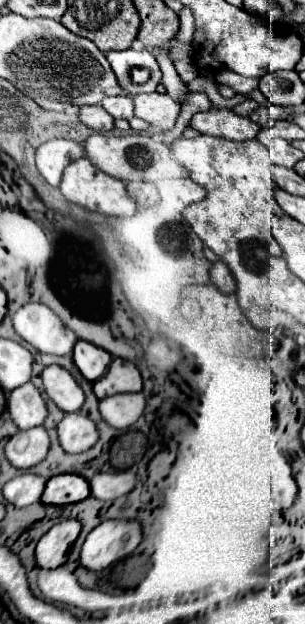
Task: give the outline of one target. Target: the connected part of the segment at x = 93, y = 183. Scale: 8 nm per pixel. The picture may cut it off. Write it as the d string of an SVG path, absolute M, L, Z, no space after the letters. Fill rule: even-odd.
M79 158L73 164L69 164L63 172L63 180L61 180L61 192L67 200L99 212L99 214L107 214L107 216L133 216L135 214L135 200L127 194L125 182L117 180L105 172L101 172L97 166L91 164L89 158Z

